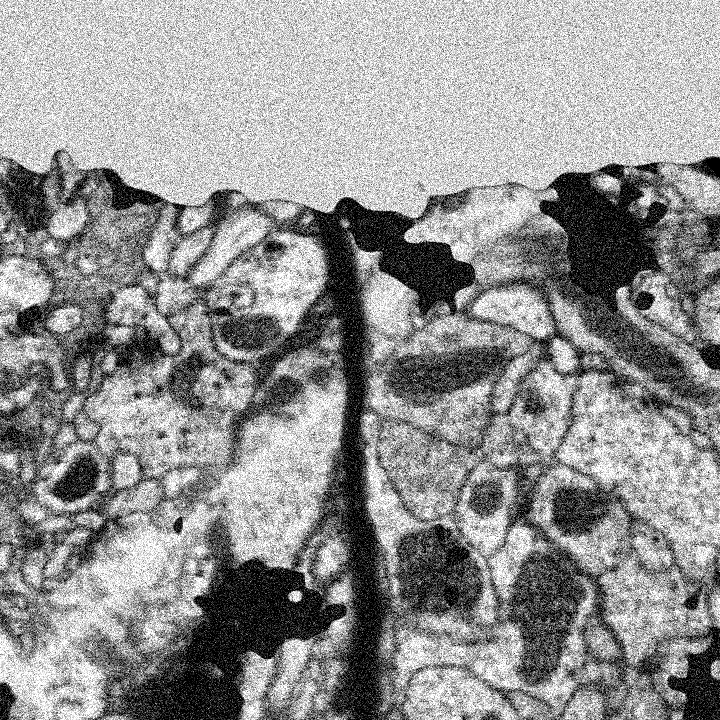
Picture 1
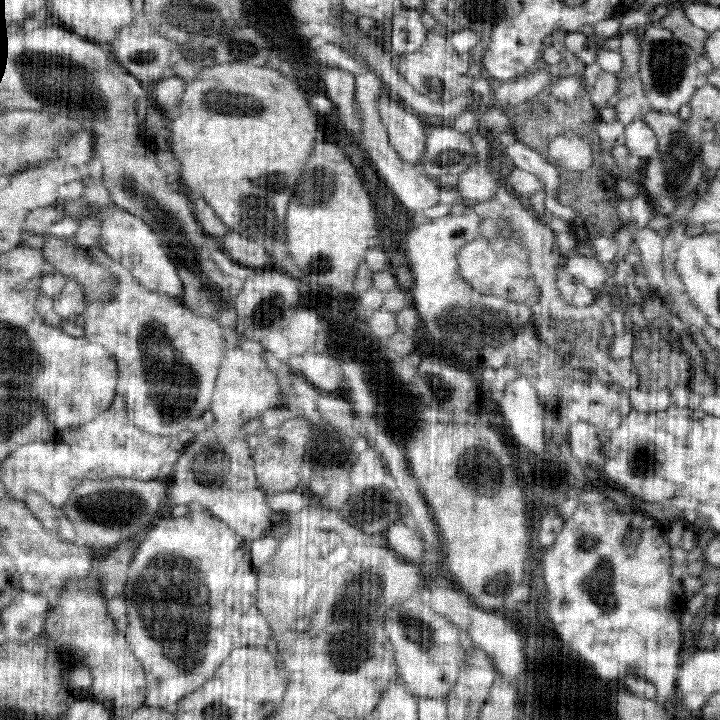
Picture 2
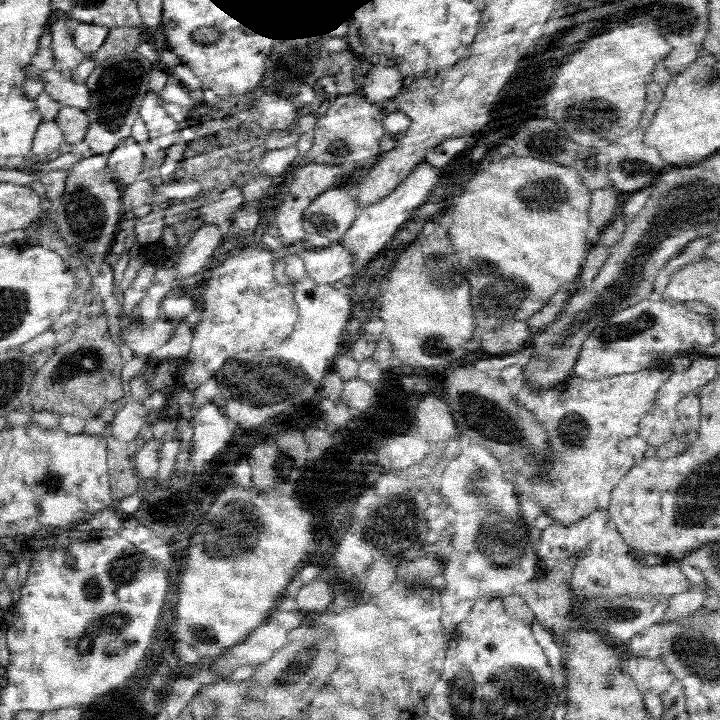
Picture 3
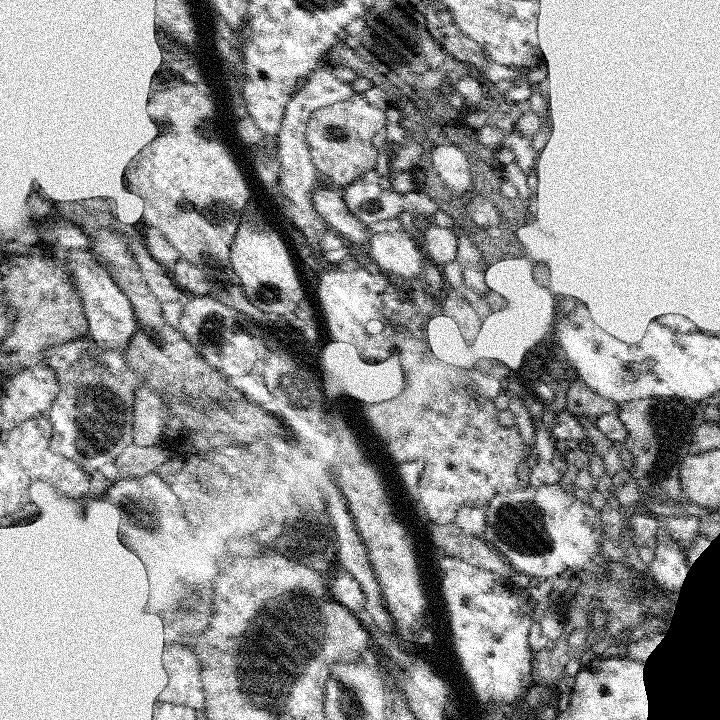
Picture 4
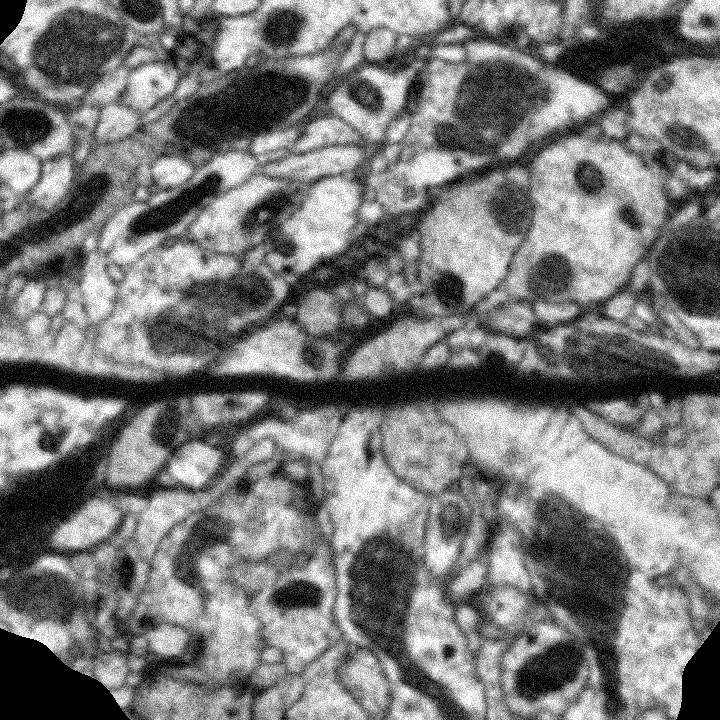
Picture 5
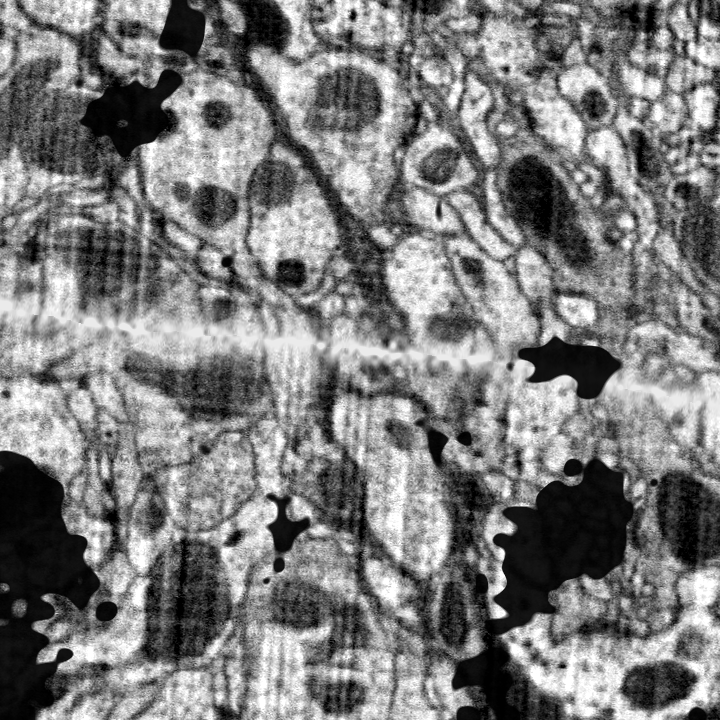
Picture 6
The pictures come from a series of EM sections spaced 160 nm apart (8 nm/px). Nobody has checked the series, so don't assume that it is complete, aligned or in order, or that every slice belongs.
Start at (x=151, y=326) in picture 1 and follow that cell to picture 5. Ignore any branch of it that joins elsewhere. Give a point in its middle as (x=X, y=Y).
(x=170, y=172)

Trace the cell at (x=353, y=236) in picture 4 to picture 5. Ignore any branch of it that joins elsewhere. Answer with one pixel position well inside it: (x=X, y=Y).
(x=318, y=164)

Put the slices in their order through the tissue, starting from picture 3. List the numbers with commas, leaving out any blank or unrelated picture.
3, 2, 4, 1, 6, 5

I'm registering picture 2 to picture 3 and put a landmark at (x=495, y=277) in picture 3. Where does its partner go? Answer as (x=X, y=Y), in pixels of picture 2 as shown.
(x=259, y=185)

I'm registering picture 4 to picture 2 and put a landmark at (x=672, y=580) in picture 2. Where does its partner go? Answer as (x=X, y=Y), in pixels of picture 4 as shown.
(x=533, y=650)

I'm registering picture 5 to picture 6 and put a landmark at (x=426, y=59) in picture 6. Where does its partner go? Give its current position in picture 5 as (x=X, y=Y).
(x=438, y=15)

